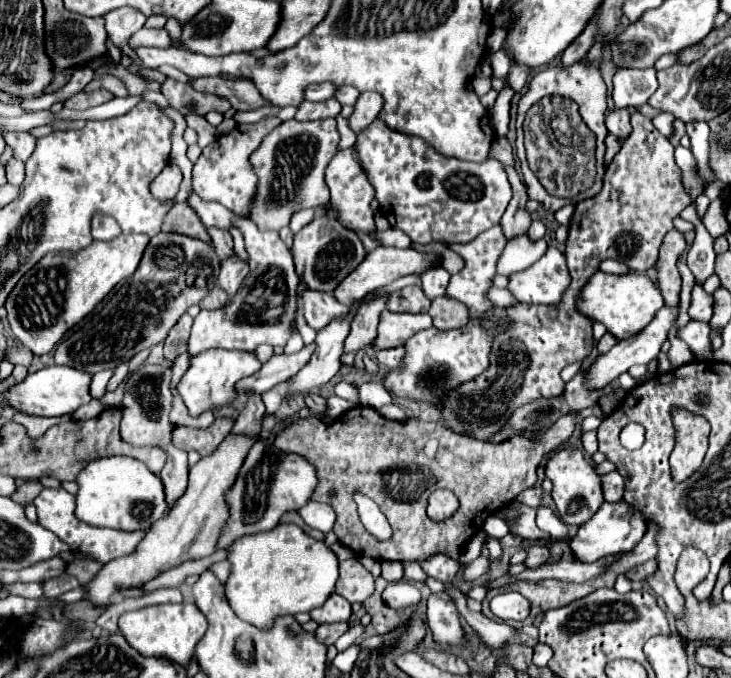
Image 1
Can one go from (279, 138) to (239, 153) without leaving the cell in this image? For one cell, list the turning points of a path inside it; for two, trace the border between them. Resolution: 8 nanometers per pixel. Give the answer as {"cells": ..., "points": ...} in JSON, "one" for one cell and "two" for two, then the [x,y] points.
{"cells":"two","points":[[248,215],[255,201],[258,184],[258,176],[255,174],[250,161],[251,154],[259,148],[267,134],[272,132],[281,122]]}

